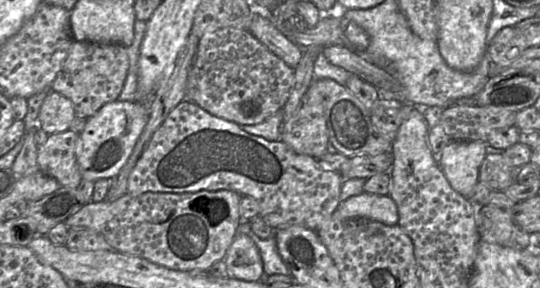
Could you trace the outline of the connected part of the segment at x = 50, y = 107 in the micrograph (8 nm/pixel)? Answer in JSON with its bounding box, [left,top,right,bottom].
[38,90,75,135]

